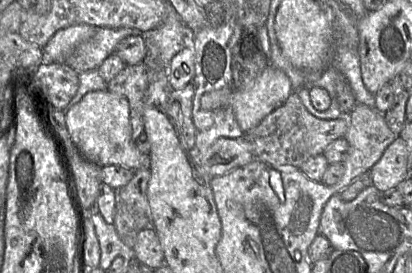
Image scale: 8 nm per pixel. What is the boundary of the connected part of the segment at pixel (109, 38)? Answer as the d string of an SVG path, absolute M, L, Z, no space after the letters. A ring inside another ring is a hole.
M98 27L96 32L91 39L82 43L76 51L67 58L65 64L69 65L75 69L78 73L97 70L98 67L103 63L103 61L108 58L111 54L114 53L118 43L124 38L131 35L141 35L143 36L144 32L141 32L134 28L107 28L107 27Z

